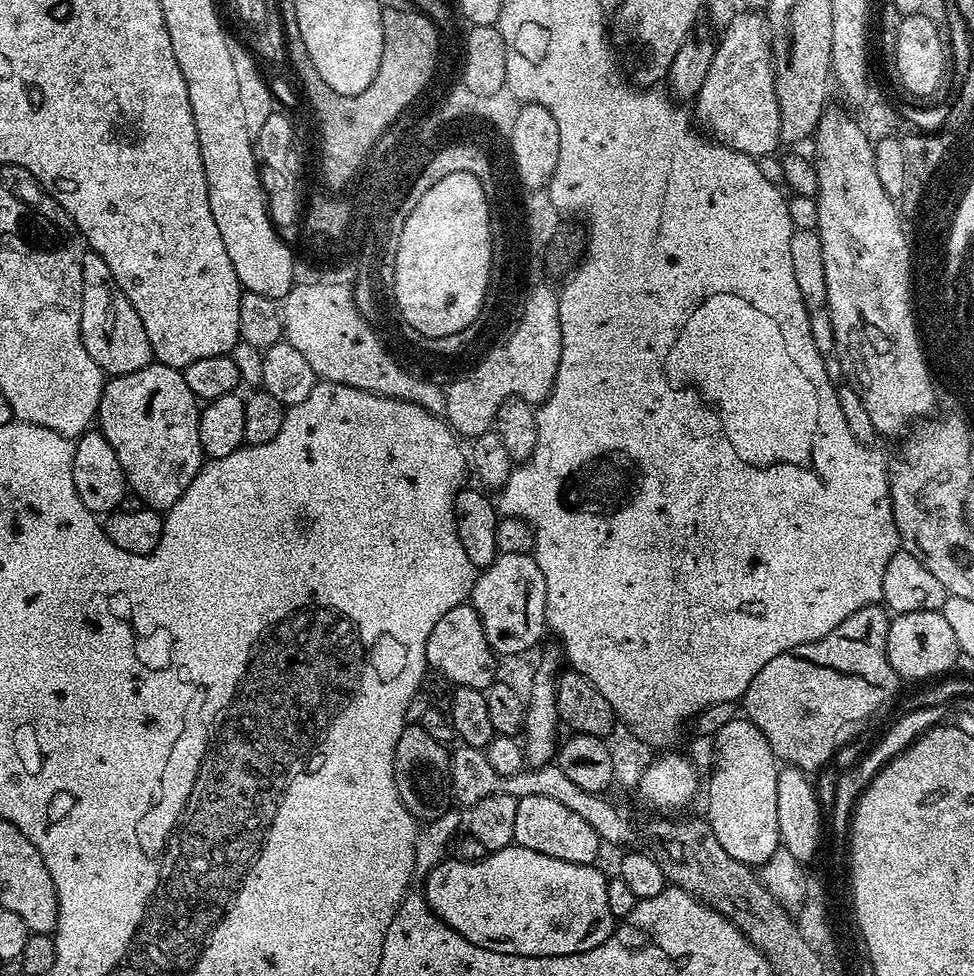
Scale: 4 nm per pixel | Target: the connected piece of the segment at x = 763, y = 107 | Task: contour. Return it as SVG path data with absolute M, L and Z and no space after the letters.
M756 10L737 11L722 34L724 37L708 64L708 73L700 86L698 84L698 91L694 96L695 119L705 133L713 132L708 134L727 148L753 158L768 156L782 143L782 137L776 69L765 17Z

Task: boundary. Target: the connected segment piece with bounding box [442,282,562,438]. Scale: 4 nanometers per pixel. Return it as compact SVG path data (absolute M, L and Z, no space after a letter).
M547 282L532 292L523 323L511 343L503 347L504 352L489 356L467 379L453 379L450 386L447 385L442 416L457 437L475 438L489 431L498 414L498 406L502 406L506 398L517 396L536 406L552 392L562 354L560 297L552 286Z

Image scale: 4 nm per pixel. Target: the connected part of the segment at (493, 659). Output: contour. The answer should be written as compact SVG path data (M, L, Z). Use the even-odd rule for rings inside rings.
M468 602L454 606L454 610L446 610L446 614L438 618L434 630L430 630L430 638L426 638L426 662L433 673L436 671L438 675L445 676L452 686L487 690L498 680L498 657L490 642L486 642L482 618L478 618L478 614Z

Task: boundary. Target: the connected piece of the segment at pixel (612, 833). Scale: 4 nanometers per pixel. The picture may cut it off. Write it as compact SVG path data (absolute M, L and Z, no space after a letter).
M457 747L457 752L453 751L450 756L448 766L448 779L450 781L450 796L453 801L456 800L463 806L471 806L476 804L482 798L486 798L495 792L505 792L517 798L521 796L541 796L542 798L554 798L554 802L562 802L562 806L566 806L566 810L574 810L574 814L580 815L589 826L594 826L594 834L598 834L598 838L605 845L613 844L614 847L623 849L625 846L632 846L636 840L636 832L628 825L628 820L611 804L610 801L604 800L603 795L582 790L582 786L575 785L570 782L570 777L561 770L554 762L548 763L542 767L537 767L535 770L525 770L514 774L513 776L500 776L498 770L494 770L494 766L490 766L487 755L478 748Z

